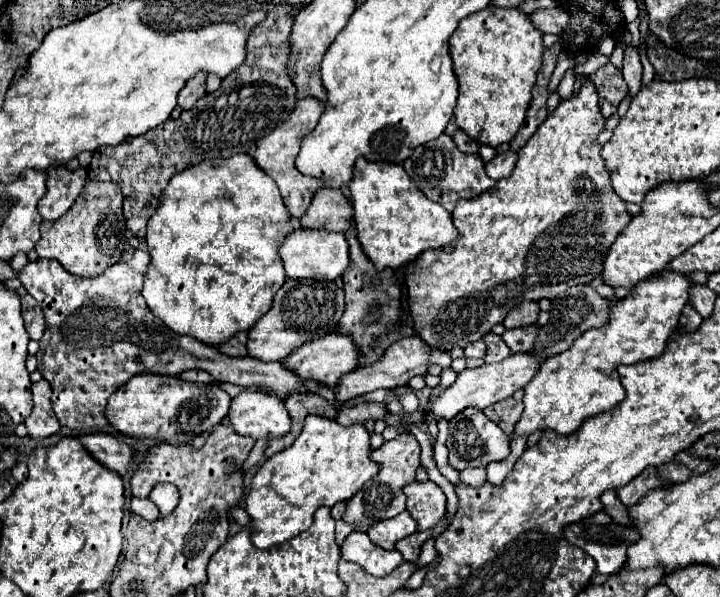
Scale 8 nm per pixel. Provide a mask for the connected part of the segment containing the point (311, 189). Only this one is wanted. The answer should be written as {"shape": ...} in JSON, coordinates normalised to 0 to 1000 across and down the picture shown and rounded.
{"shape":[[[433,164],[414,168],[408,188],[403,191],[403,198],[400,198],[394,208],[383,211],[372,228],[367,228],[367,235],[361,235],[361,241],[358,241],[358,248],[356,248],[356,258],[353,258],[356,275],[358,275],[367,288],[372,288],[372,295],[378,295],[381,305],[386,308],[389,325],[392,325],[392,332],[394,332],[394,342],[397,342],[397,348],[400,348],[400,355],[403,355],[406,365],[419,362],[419,358],[425,355],[425,348],[431,345],[436,322],[439,322],[442,315],[447,315],[447,312],[456,312],[456,308],[450,308],[447,302],[439,302],[436,295],[422,295],[422,291],[411,281],[411,275],[408,275],[408,271],[411,271],[411,261],[414,261],[414,251],[417,251],[419,231],[442,208],[442,194],[444,194],[447,188],[450,188],[450,171],[433,168]]]}

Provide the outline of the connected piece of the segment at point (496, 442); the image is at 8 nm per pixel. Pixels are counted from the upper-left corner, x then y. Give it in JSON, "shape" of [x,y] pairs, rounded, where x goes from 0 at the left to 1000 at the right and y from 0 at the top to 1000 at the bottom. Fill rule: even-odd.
{"shape":[[[644,683],[639,697],[631,697],[625,704],[625,730],[619,747],[625,754],[625,781],[633,787],[644,787],[703,771],[708,760],[708,730],[689,707],[678,704],[678,697],[667,683]]]}

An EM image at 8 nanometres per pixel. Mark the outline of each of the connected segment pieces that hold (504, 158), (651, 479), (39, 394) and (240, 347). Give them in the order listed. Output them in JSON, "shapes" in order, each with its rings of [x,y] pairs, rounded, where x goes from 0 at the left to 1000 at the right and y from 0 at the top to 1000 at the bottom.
{"shapes":[[[[706,251],[706,255],[697,255],[697,258],[689,258],[678,275],[675,275],[675,291],[683,298],[683,302],[697,302],[697,298],[706,298],[714,285],[714,275],[717,275],[717,255]]],[[[897,784],[897,787],[889,791],[883,801],[878,801],[869,814],[858,817],[856,827],[858,827],[858,834],[864,838],[867,848],[881,848],[881,844],[886,844],[906,817],[914,817],[914,814],[925,814],[925,807],[914,801],[914,794],[911,794],[908,784]]],[[[64,637],[44,643],[44,663],[47,663],[47,683],[44,693],[33,704],[39,727],[44,734],[64,734],[83,720],[81,700],[69,680],[69,643]]],[[[331,556],[319,570],[314,570],[308,580],[300,580],[303,590],[314,596],[342,596],[342,556]]]]}

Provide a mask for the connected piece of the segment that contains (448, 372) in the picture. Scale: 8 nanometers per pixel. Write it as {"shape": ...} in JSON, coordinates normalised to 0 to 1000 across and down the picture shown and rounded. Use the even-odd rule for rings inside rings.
{"shape":[[[619,616],[619,620],[611,626],[611,643],[600,652],[597,670],[607,665],[614,655],[621,652],[631,637],[633,637],[633,623],[631,623],[628,616]]]}

